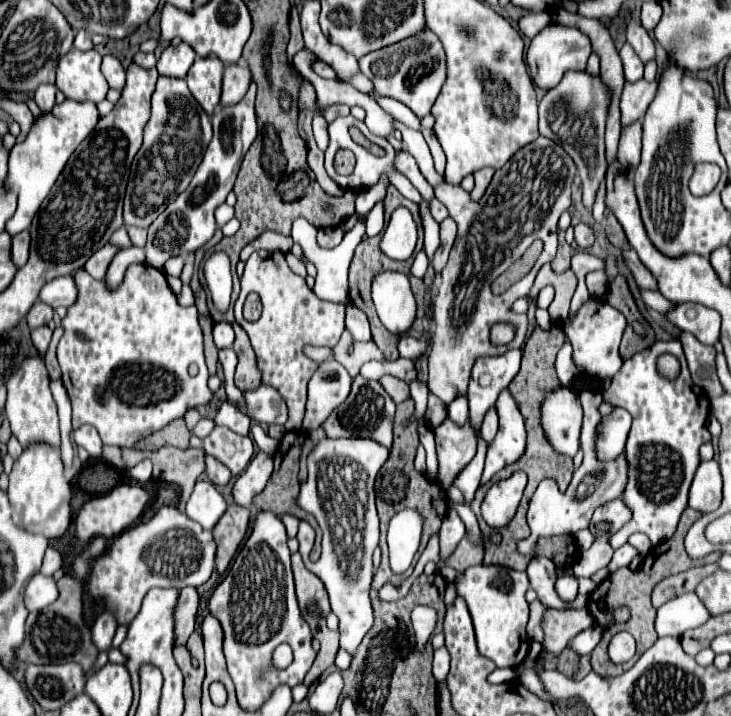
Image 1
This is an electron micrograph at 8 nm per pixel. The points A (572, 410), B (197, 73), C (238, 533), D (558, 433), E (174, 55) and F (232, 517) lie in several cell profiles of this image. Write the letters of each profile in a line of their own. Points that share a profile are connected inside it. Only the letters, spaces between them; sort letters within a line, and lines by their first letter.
A D
B
C F
E

